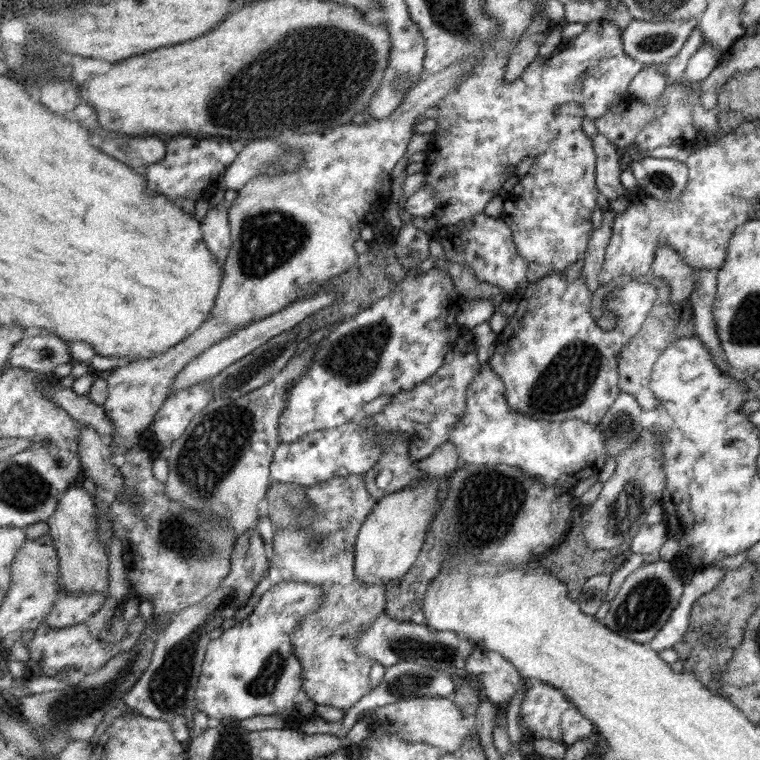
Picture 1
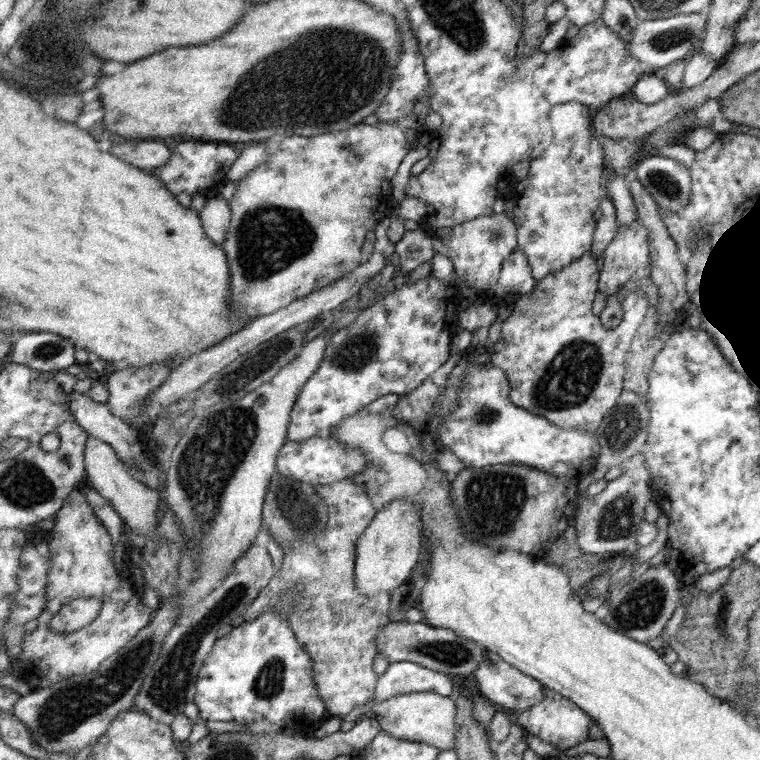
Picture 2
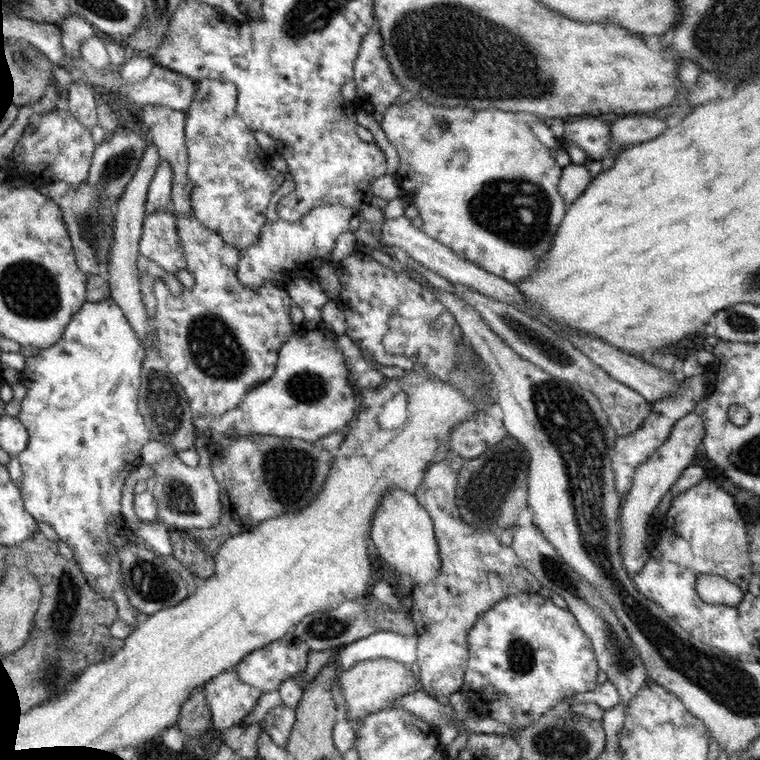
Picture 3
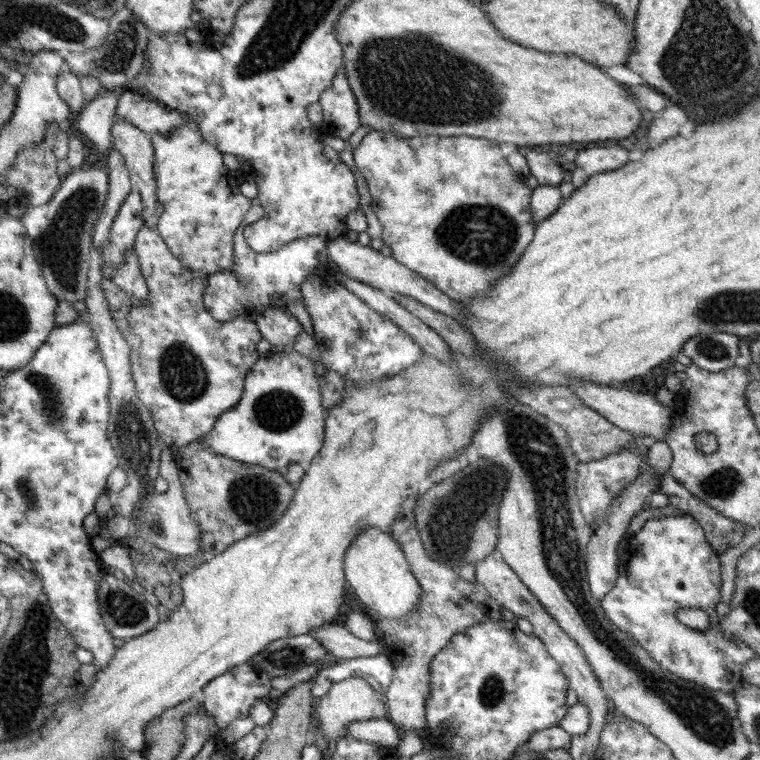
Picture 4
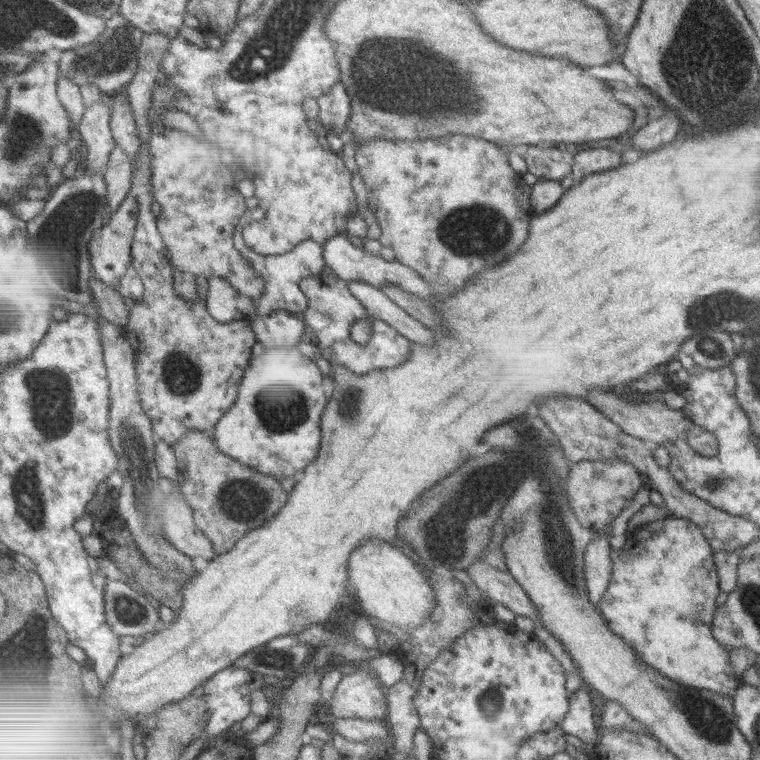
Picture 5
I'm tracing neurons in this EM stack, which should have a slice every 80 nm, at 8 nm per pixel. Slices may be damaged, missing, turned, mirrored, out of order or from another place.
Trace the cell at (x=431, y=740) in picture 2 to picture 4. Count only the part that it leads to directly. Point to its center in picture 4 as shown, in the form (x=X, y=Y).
(x=354, y=700)

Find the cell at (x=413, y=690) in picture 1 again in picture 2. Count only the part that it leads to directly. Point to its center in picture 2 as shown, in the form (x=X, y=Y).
(x=403, y=678)

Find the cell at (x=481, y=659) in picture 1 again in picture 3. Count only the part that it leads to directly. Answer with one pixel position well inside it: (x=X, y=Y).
(x=266, y=669)

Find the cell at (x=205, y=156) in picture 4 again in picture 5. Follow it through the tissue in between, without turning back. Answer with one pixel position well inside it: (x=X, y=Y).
(x=200, y=205)

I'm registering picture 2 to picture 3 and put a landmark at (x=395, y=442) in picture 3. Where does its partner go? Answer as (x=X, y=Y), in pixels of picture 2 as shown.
(x=394, y=469)

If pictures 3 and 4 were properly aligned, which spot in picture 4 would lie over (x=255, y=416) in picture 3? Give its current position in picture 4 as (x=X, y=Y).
(x=225, y=442)

